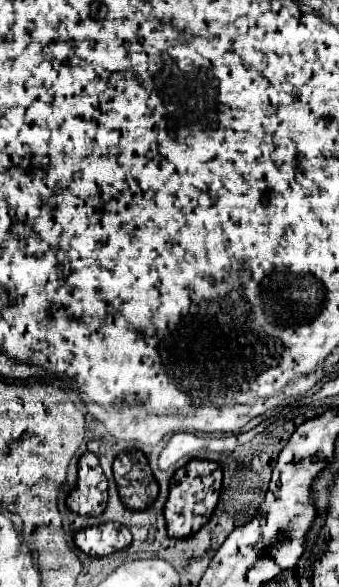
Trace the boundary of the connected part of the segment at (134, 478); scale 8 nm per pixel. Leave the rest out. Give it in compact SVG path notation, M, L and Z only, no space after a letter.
M140 449L122 451L114 459L114 479L122 503L128 509L146 509L158 495L158 483L150 471L148 459Z

